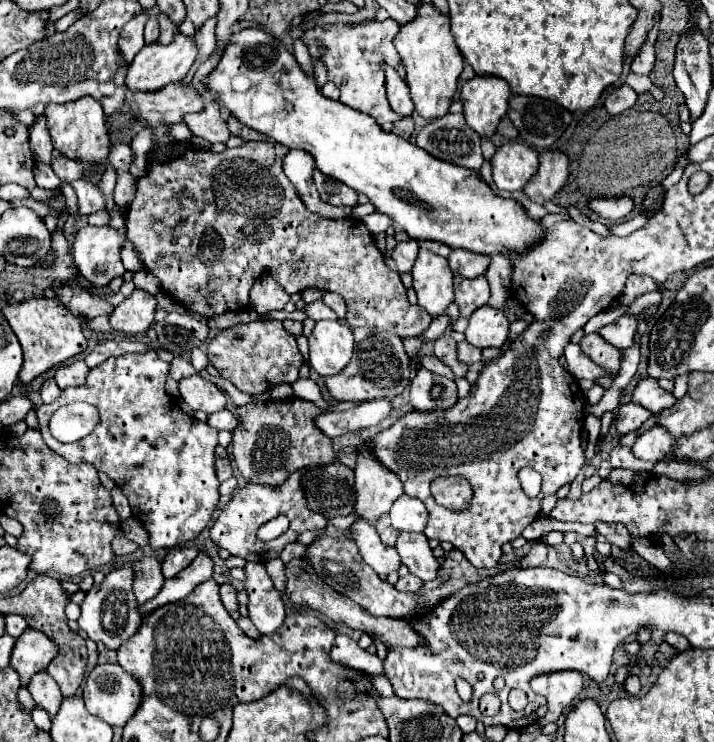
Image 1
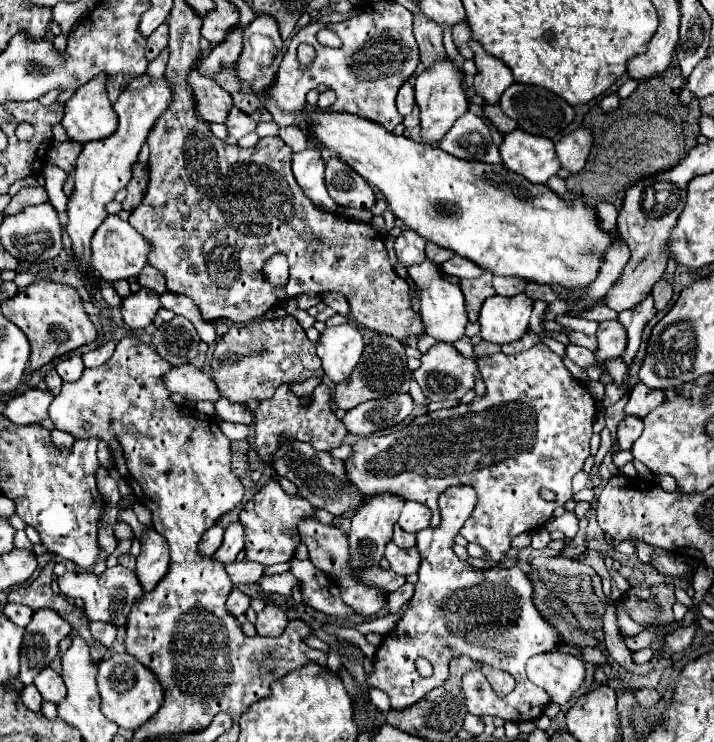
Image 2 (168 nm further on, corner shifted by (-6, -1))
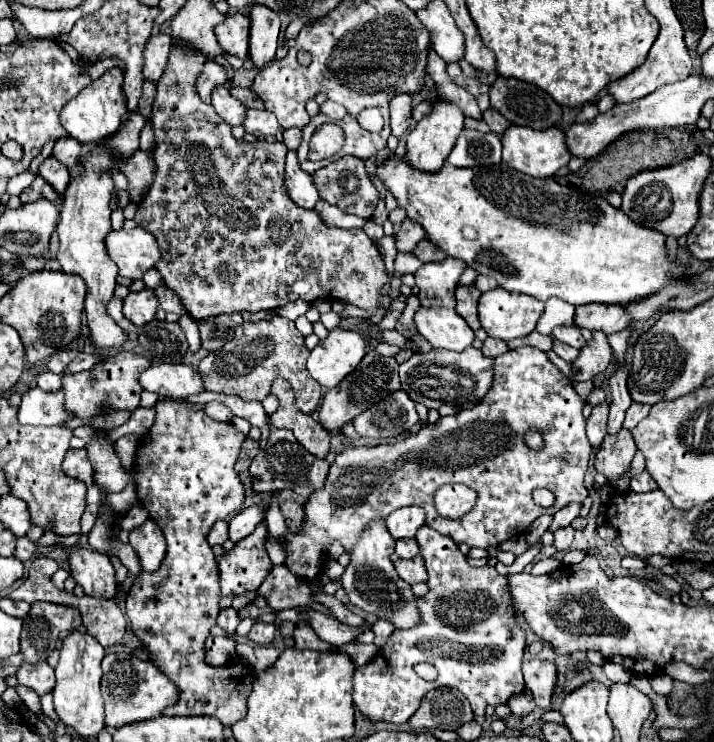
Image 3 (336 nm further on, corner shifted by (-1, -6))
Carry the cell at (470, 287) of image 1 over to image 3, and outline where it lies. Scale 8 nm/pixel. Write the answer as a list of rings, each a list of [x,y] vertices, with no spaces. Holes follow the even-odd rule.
[[[469,284],[469,286],[457,286],[455,290],[455,298],[457,298],[457,314],[461,314],[467,324],[473,328],[473,330],[479,330],[481,324],[479,324],[479,318],[477,318],[477,300],[479,300],[481,292],[477,290],[475,284]]]

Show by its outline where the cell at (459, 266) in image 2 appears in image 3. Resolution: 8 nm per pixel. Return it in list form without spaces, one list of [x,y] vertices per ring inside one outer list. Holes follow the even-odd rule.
[[[445,258],[443,262],[427,262],[415,272],[421,306],[454,308],[455,288],[467,264],[459,258]]]

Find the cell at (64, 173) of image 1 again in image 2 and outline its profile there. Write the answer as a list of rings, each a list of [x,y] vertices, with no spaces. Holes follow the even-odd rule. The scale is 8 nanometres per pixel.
[[[74,141],[52,143],[48,153],[46,153],[46,159],[48,159],[48,163],[64,169],[66,173],[74,173],[76,159],[78,159],[80,151],[82,151],[82,145],[76,145]]]

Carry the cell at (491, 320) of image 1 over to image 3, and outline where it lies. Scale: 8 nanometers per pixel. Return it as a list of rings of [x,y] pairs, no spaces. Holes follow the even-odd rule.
[[[503,288],[483,292],[479,298],[479,320],[491,338],[513,340],[535,330],[545,304]]]

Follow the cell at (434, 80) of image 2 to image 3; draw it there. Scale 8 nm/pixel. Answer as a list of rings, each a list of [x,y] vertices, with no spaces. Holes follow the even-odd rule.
[[[437,100],[433,104],[433,112],[429,116],[425,116],[421,122],[417,122],[417,126],[413,128],[413,132],[407,136],[407,152],[405,152],[405,162],[411,168],[417,168],[421,172],[437,172],[443,168],[447,156],[451,154],[461,130],[463,130],[463,114],[459,114],[459,108],[451,106],[445,100]]]

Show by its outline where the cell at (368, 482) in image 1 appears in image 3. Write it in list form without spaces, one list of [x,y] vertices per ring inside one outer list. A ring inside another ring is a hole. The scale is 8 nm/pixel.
[[[371,522],[371,526],[359,538],[355,550],[351,550],[351,564],[341,576],[343,588],[349,594],[351,604],[357,608],[391,622],[395,628],[413,628],[421,622],[421,612],[417,608],[417,596],[411,586],[399,578],[395,566],[391,562],[391,554],[395,550],[395,540],[385,528],[385,522]],[[393,612],[393,614],[389,614]]]

